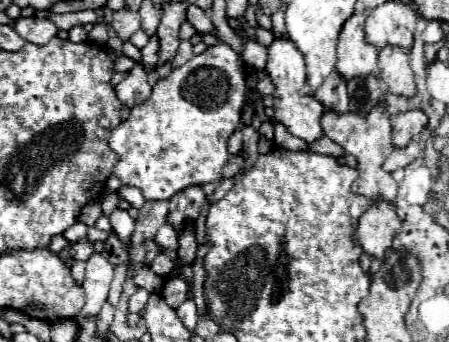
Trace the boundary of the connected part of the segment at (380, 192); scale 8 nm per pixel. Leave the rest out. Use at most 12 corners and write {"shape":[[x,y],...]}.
{"shape":[[384,106],[326,112],[324,134],[358,160],[356,194],[394,204],[394,150]]}

